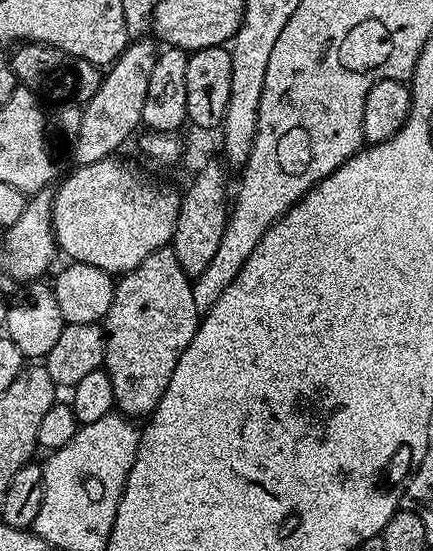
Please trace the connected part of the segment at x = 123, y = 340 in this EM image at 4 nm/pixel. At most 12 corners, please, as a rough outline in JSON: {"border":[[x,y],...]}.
{"border":[[170,245],[116,281],[103,366],[155,411],[201,312]]}

